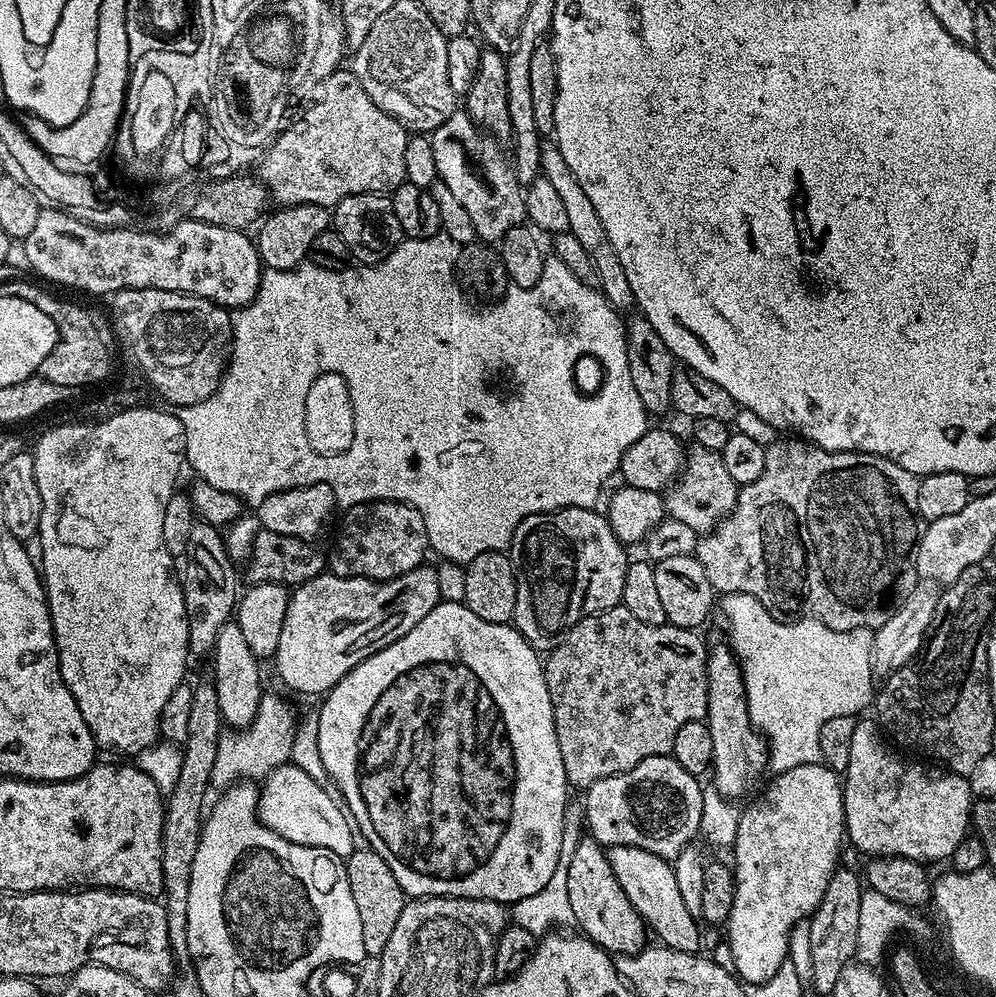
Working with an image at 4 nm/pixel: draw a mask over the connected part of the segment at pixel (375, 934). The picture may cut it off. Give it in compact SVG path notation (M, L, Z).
M367 846L357 847L349 854L344 869L350 878L350 894L354 894L354 903L358 905L358 918L362 921L364 954L380 957L406 903L402 886L398 886L398 878L394 878L390 866L382 862L382 854Z

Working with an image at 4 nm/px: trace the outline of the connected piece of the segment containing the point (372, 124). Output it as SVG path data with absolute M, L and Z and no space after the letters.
M337 70L331 72L330 75L319 85L320 101L312 104L304 112L304 120L296 120L276 141L272 144L272 149L263 153L263 159L258 164L258 179L265 188L268 189L271 199L277 205L287 206L289 204L317 204L323 208L332 210L338 202L342 202L342 198L350 198L354 194L366 194L367 192L378 192L381 194L391 193L392 189L400 184L405 183L408 172L408 139L410 133L400 121L395 120L390 114L386 114L374 101L370 98L370 94L366 94L366 90L362 90L362 82L358 82L351 70Z

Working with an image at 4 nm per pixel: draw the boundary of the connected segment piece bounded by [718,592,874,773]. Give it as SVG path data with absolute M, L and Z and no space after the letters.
M729 592L719 601L718 608L724 611L724 620L728 623L727 643L733 652L736 653L737 660L740 661L740 667L744 674L744 689L746 690L746 698L748 699L748 713L752 719L752 725L759 730L760 735L768 741L768 762L773 773L785 772L796 766L806 766L807 764L821 763L820 746L818 744L819 735L822 734L822 726L826 726L826 722L830 722L830 718L842 718L843 716L856 716L864 707L871 705L874 700L874 677L872 675L872 634L873 629L859 628L858 630L850 630L849 632L839 632L833 628L827 628L820 620L805 620L796 618L789 622L784 618L777 618L773 613L766 610L766 606L762 606L762 602L758 602L758 598L754 598L750 594L738 594L737 592Z

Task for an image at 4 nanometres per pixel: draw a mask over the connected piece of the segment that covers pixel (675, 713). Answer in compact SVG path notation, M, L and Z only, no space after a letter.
M623 606L607 608L604 612L595 612L593 616L587 616L578 621L567 634L564 635L553 652L547 653L543 661L544 677L546 686L550 694L550 702L554 710L554 726L558 734L558 750L562 750L562 766L566 766L566 778L573 789L587 790L591 784L598 782L602 778L617 776L623 772L628 772L638 762L646 758L655 756L667 756L674 746L674 738L678 735L678 730L686 726L686 722L698 722L704 720L708 714L708 653L709 645L704 645L704 640L700 637L699 631L691 628L679 628L673 624L647 624L638 622L630 610Z

